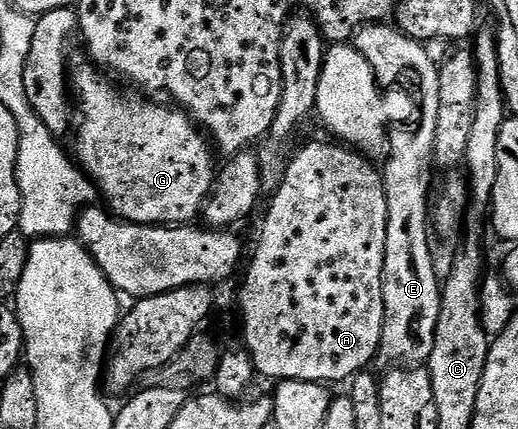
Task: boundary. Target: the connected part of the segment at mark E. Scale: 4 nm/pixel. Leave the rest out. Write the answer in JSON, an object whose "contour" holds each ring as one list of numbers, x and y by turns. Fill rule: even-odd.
{"contour":[[375,22,373,24,366,24,359,28,354,33,352,47,360,54,364,54,364,58,368,62,368,66,372,66,372,70,376,74,379,85,386,90,401,90,403,93,410,92,410,96,414,99,414,108,418,113,407,119,401,126,403,128,395,127,388,136,388,153,390,157,386,160,386,168,382,172,382,181,384,182,384,190,388,198,388,246,384,250,384,310,386,317,384,318,384,330,382,331,382,341,378,347,378,354,376,357,377,363,383,364,383,369,390,370,393,368,421,368,427,363,432,354,432,350,436,346,436,328,440,322,440,306,442,305,442,284,440,283,440,272,434,269,434,252,430,249,430,224,432,228,432,196,430,200,430,168,435,167,434,163,434,143,436,142,436,116,440,114,440,74,438,73,439,65,434,64,434,60,430,57,430,52,425,43,421,40,414,40,408,34,404,34,397,26,391,26,386,22]]}

